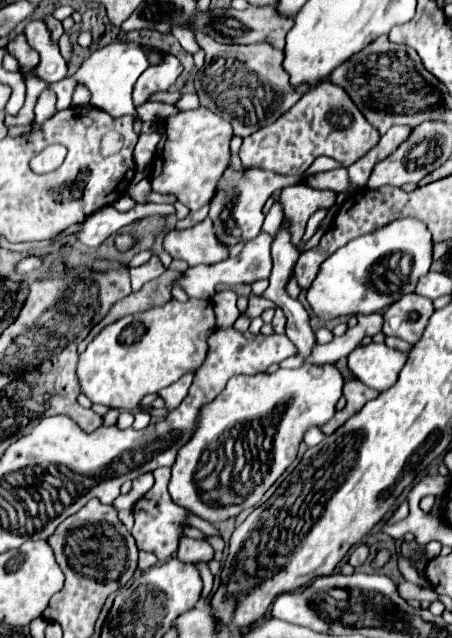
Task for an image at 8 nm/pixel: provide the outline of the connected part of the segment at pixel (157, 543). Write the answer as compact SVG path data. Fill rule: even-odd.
M158 468L154 472L154 478L156 478L154 486L132 508L132 512L134 512L134 526L132 526L130 532L132 532L134 540L136 540L138 550L152 552L160 562L164 562L176 552L184 527L189 526L187 516L190 512L186 508L182 508L182 506L172 502L170 494L166 490L168 480L170 480L170 468Z

